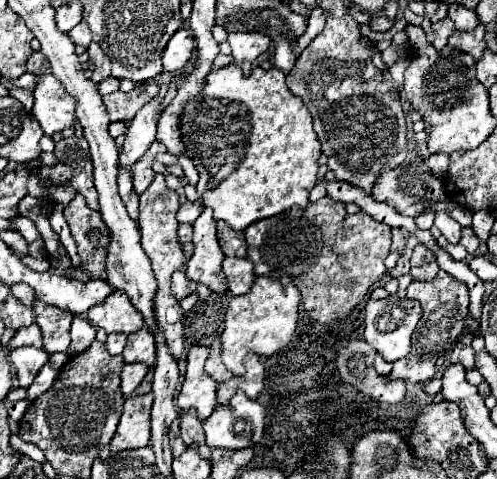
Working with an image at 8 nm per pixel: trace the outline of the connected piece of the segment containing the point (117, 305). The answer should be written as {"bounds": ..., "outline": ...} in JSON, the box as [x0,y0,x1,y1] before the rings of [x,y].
{"bounds":[87,290,145,334],"outline":[[[115,290],[105,302],[87,310],[87,318],[93,326],[103,328],[107,334],[123,332],[133,334],[145,326],[143,314],[129,302],[125,292]]]}

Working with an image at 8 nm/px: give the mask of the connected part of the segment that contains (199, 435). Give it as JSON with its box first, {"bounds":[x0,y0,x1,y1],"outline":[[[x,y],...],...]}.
{"bounds":[179,408,205,446],"outline":[[[193,408],[189,410],[183,410],[179,414],[181,418],[181,424],[179,424],[179,434],[183,438],[183,442],[189,446],[189,444],[197,444],[197,446],[205,446],[205,434],[203,434],[203,426],[201,426],[201,420],[197,418],[197,412]]]}

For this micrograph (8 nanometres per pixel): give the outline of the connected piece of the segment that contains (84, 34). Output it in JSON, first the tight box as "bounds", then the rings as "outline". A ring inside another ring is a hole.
{"bounds":[69,22,91,48],"outline":[[[79,22],[79,24],[69,32],[69,38],[73,40],[75,46],[87,48],[89,42],[91,42],[91,30],[89,30],[89,26],[87,26],[85,22]]]}

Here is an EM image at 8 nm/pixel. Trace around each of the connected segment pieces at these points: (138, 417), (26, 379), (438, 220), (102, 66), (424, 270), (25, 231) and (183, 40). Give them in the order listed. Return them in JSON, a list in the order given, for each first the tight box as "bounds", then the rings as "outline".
[{"bounds":[109,394,153,454],"outline":[[[153,394],[129,396],[123,404],[123,414],[117,426],[117,432],[109,444],[111,454],[129,448],[149,446],[149,410],[151,410]]]},{"bounds":[11,348,49,388],"outline":[[[13,348],[11,350],[11,362],[17,370],[17,380],[19,386],[27,388],[33,378],[37,376],[37,372],[41,370],[41,366],[45,366],[49,360],[49,354],[45,350],[39,348]]]},{"bounds":[435,212,461,244],"outline":[[[435,212],[435,226],[441,230],[441,234],[449,242],[453,242],[453,244],[459,242],[459,238],[461,238],[461,226],[447,212]]]},{"bounds":[87,42,111,80],"outline":[[[91,42],[91,46],[87,48],[87,54],[93,62],[93,70],[91,70],[91,80],[101,80],[101,78],[107,78],[109,72],[111,72],[111,62],[109,58],[103,54],[101,46],[97,42]]]},{"bounds":[409,244,439,282],"outline":[[[419,244],[411,254],[411,272],[409,274],[413,276],[413,280],[423,282],[423,280],[433,280],[437,276],[437,272],[439,272],[439,266],[435,262],[435,254],[429,248],[425,248],[423,244]]]},{"bounds":[11,216,39,242],"outline":[[[17,216],[17,218],[11,220],[11,224],[15,226],[17,232],[21,232],[21,236],[23,236],[27,242],[33,242],[33,240],[39,238],[39,232],[37,232],[35,224],[33,224],[29,218],[25,218],[25,216]]]},{"bounds":[161,28,193,74],"outline":[[[179,28],[173,38],[167,42],[163,54],[161,54],[161,62],[163,62],[163,72],[165,74],[177,74],[187,60],[193,56],[193,36],[189,34],[189,30]]]}]

